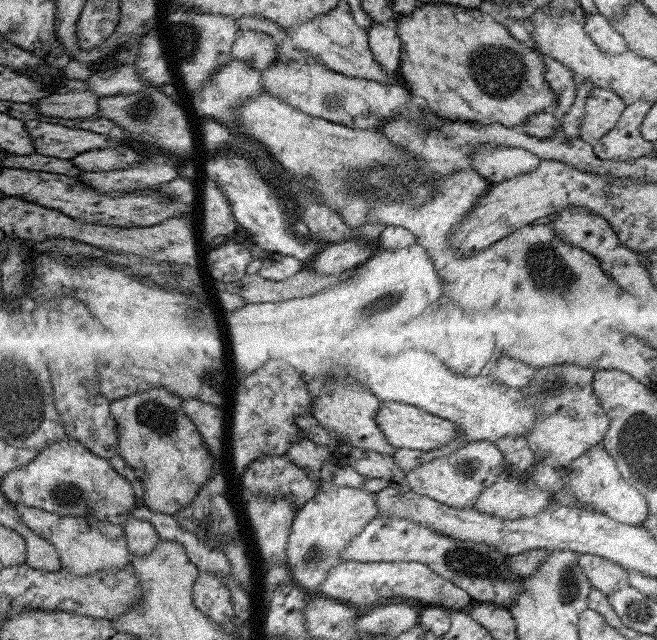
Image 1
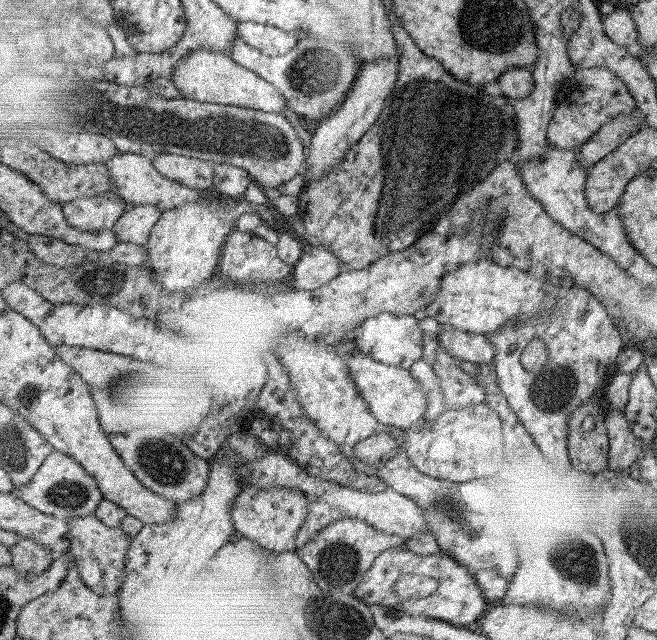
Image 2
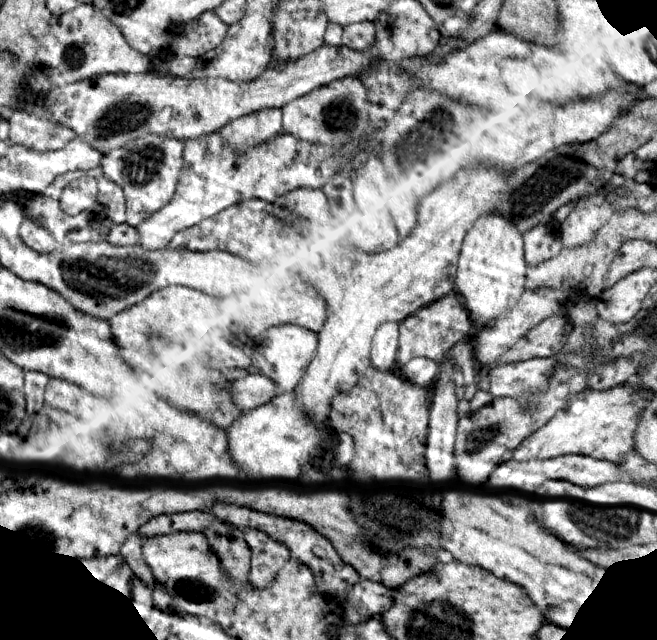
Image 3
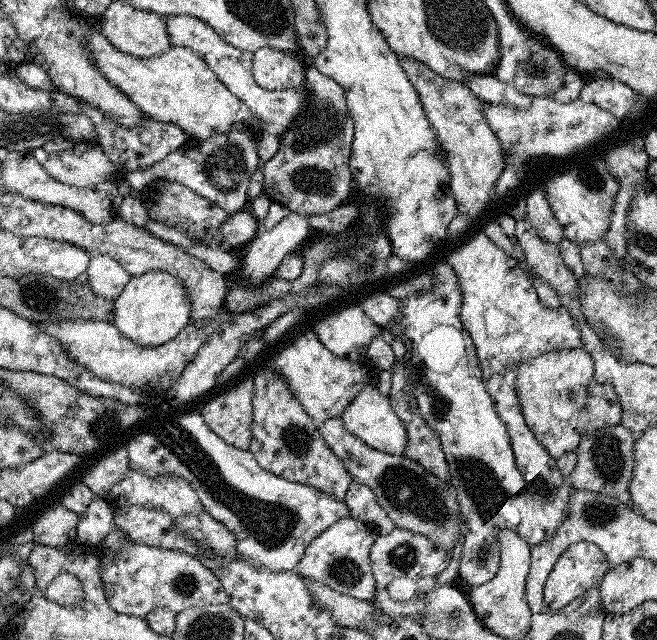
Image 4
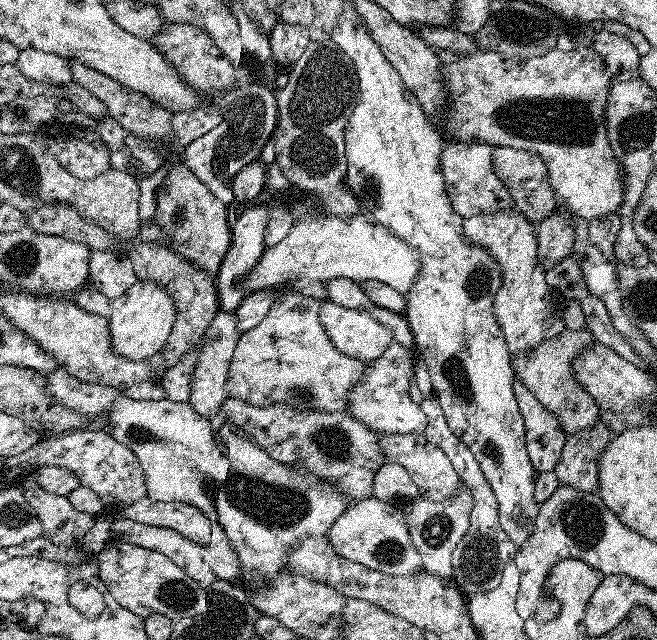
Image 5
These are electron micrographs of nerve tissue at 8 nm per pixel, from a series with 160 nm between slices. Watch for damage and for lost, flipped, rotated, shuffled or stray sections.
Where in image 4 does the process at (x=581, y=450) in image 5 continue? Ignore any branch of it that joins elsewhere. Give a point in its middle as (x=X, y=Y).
(x=604, y=459)

